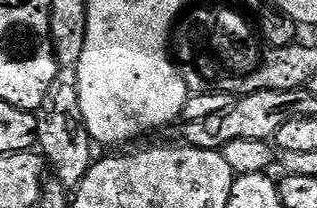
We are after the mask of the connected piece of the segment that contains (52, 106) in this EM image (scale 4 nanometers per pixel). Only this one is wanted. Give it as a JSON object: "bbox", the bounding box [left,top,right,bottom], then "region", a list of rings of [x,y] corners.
{"bbox":[36,68,92,191],"region":[[[59,68],[52,87],[48,87],[48,95],[44,99],[44,103],[36,112],[38,115],[37,148],[40,150],[41,156],[48,162],[53,176],[60,178],[67,189],[73,191],[77,189],[92,164],[90,133],[86,129],[80,111],[77,68]]]}

